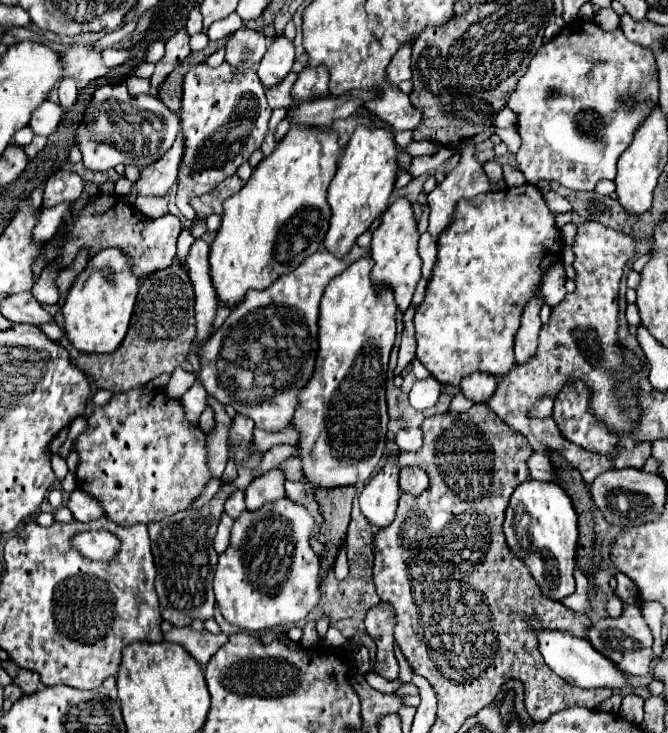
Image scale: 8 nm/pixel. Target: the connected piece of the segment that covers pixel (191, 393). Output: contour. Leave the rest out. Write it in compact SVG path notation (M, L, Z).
M196 376L194 384L192 384L192 386L184 392L184 396L180 398L180 402L182 402L182 406L184 406L184 412L186 412L186 420L190 422L192 430L200 430L198 418L200 418L200 414L204 412L204 408L208 406L206 398L208 398L208 394L206 394L204 386L200 384L200 380L198 380L198 376Z

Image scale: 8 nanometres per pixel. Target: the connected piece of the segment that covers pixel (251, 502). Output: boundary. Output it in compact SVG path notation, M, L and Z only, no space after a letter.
M280 468L270 470L268 474L262 474L246 488L246 508L256 510L266 502L276 502L284 496L284 482L286 476Z

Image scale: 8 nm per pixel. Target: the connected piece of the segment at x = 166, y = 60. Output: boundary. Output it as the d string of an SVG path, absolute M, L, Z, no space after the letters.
M180 28L168 42L166 42L166 54L164 58L156 64L156 70L152 74L152 94L156 94L158 86L164 82L164 78L190 54L190 34L186 28Z

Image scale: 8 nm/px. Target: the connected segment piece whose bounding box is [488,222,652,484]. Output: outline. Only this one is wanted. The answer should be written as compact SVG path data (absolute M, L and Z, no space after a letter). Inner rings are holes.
M586 222L578 226L578 238L574 242L576 252L576 290L566 294L566 298L552 308L550 322L540 330L540 342L536 356L524 366L514 366L506 376L498 378L498 388L488 402L488 406L500 416L514 432L522 434L534 452L560 454L572 468L576 468L586 484L592 484L594 478L604 470L620 468L642 468L650 458L650 442L632 442L632 422L640 418L640 408L636 406L636 382L632 382L632 370L624 366L624 350L618 338L618 284L624 272L624 266L636 254L636 240L630 234L616 232L598 222ZM582 380L590 392L590 410L594 418L604 424L612 434L620 434L620 450L616 454L596 454L592 450L582 450L574 442L568 442L554 420L550 418L532 418L530 406L540 398L556 398L562 386Z

